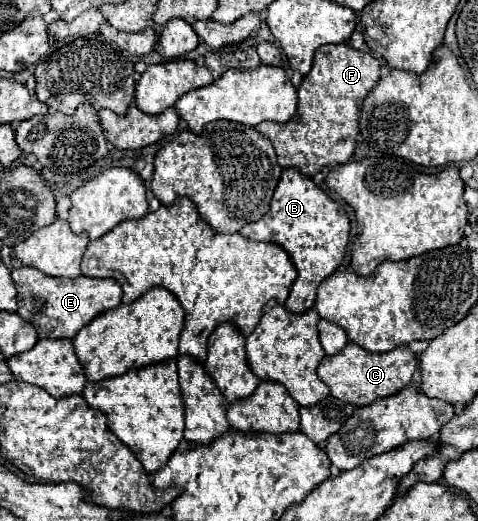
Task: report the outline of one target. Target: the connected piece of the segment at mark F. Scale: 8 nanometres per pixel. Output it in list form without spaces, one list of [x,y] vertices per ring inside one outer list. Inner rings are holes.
[[[344,43],[316,49],[314,65],[298,87],[296,115],[286,123],[264,121],[258,125],[258,131],[272,141],[280,167],[296,167],[304,175],[314,177],[326,165],[346,163],[356,149],[362,103],[378,81],[380,63],[370,53]]]

